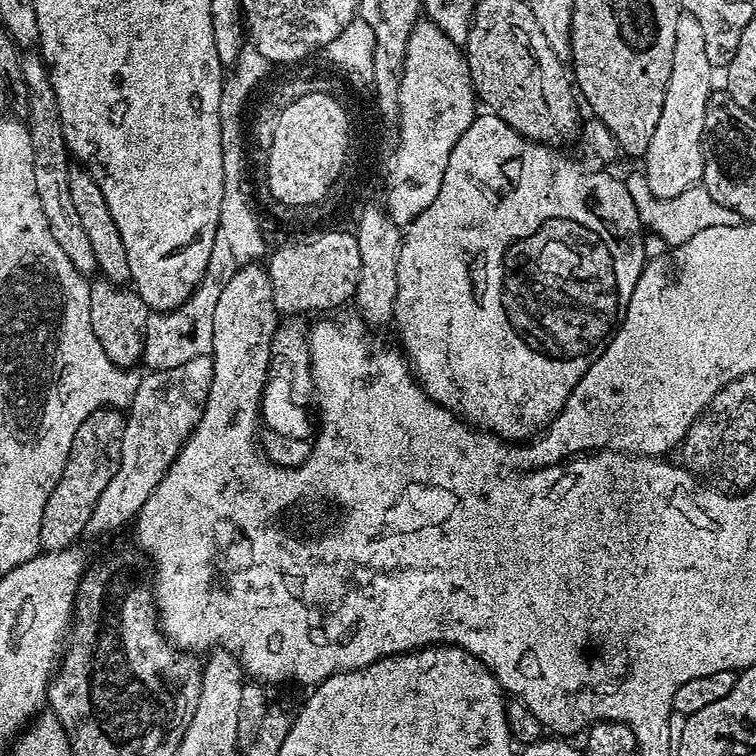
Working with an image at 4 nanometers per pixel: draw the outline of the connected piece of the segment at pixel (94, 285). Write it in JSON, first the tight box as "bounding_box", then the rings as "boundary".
{"bounding_box":[88,278,150,369],"boundary":[[[103,278],[93,279],[88,285],[90,290],[90,326],[94,330],[94,338],[98,338],[102,350],[106,350],[106,358],[120,368],[135,369],[141,363],[144,350],[147,318],[150,310],[146,302],[131,287],[111,284]]]}

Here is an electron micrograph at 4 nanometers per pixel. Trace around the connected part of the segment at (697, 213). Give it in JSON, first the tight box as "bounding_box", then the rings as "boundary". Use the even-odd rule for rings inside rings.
{"bounding_box":[624,170,744,247],"boundary":[[[636,170],[624,178],[631,200],[634,201],[635,210],[638,211],[641,225],[653,235],[656,235],[669,247],[680,247],[694,234],[701,230],[708,230],[713,226],[738,226],[744,221],[737,211],[715,202],[703,184],[684,190],[674,198],[660,199],[650,190],[643,171]]]}

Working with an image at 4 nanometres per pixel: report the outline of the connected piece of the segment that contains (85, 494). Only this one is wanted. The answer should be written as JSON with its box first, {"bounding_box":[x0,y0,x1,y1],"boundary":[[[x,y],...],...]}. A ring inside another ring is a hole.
{"bounding_box":[41,408,125,552],"boundary":[[[99,408],[86,418],[86,422],[82,422],[82,426],[78,426],[62,478],[58,478],[46,502],[46,510],[42,510],[41,549],[61,552],[64,548],[73,547],[80,535],[85,535],[90,514],[102,490],[106,490],[106,482],[114,478],[114,470],[118,470],[120,465],[125,419],[125,413],[119,408]]]}

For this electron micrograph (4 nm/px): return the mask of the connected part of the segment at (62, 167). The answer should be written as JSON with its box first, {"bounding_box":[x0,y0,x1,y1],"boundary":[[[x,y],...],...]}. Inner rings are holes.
{"bounding_box":[22,50,97,274],"boundary":[[[28,50],[22,55],[22,78],[26,78],[26,102],[28,115],[26,123],[30,130],[30,142],[34,149],[34,183],[38,190],[38,202],[42,202],[42,214],[46,214],[46,226],[58,241],[74,270],[85,274],[97,271],[94,249],[90,246],[86,229],[78,219],[70,195],[70,153],[66,146],[62,114],[58,114],[58,98],[54,98],[54,86],[50,82],[48,65],[35,51]]]}

